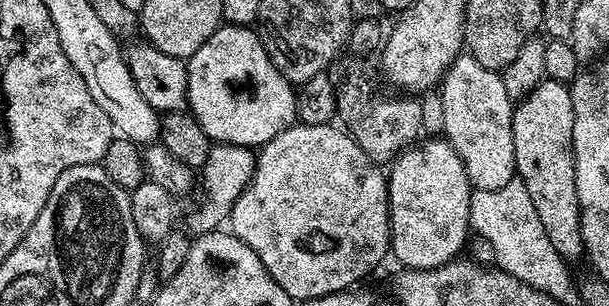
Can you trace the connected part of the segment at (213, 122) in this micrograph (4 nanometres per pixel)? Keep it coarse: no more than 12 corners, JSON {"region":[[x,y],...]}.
{"region":[[221,25],[187,60],[212,143],[259,149],[297,92],[252,27]]}

